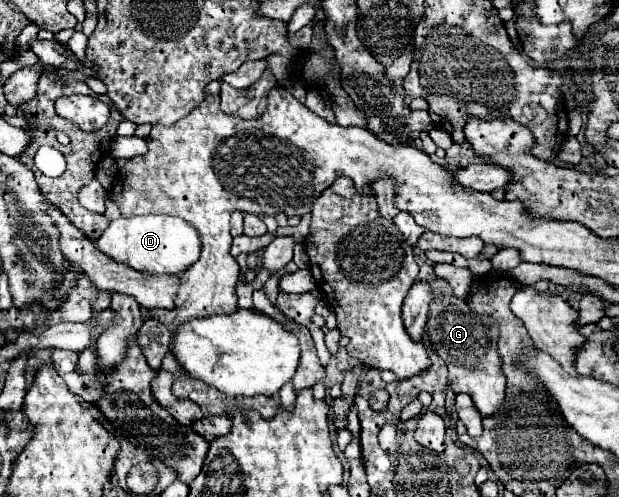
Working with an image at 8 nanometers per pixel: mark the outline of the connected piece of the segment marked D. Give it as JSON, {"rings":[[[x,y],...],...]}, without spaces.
{"rings":[[[138,216],[138,218],[118,218],[112,220],[104,234],[96,240],[100,252],[110,256],[116,262],[132,266],[134,270],[150,272],[150,274],[174,274],[180,276],[186,268],[190,268],[200,258],[200,238],[198,232],[176,216]]]}

